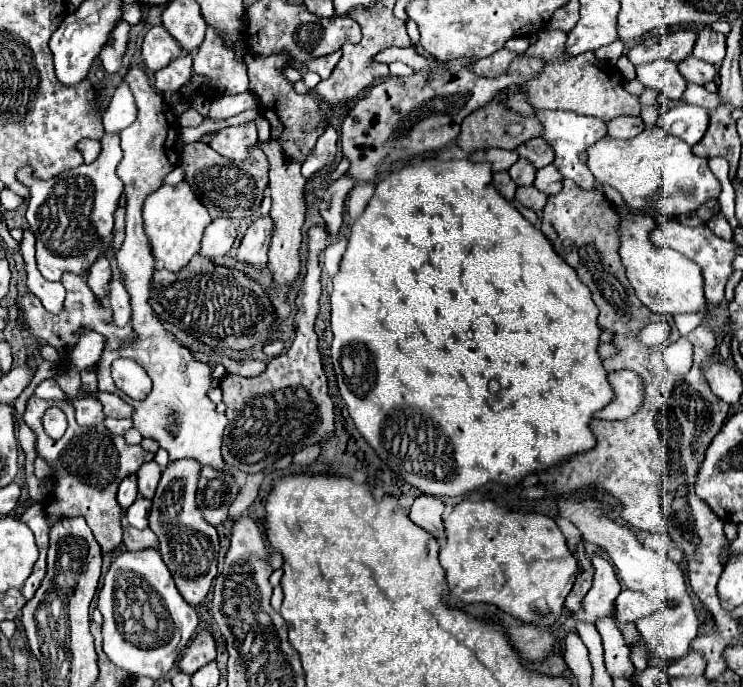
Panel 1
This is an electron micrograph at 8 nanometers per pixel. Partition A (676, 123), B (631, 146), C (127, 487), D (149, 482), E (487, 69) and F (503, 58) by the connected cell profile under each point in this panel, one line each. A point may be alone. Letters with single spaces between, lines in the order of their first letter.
A
B
C
D
E F

